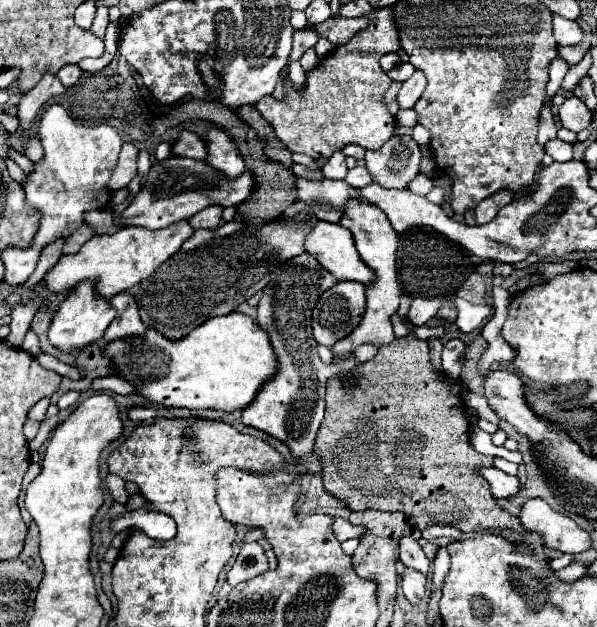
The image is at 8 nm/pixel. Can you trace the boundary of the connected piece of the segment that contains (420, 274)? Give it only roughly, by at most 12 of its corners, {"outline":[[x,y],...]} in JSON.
{"outline":[[411,228],[399,234],[403,294],[455,294],[481,260]]}

